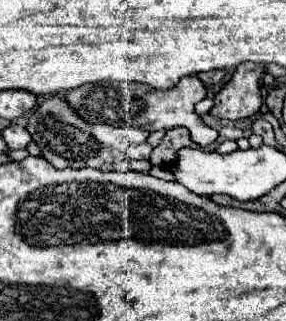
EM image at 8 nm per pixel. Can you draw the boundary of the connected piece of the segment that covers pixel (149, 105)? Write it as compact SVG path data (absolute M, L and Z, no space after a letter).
M198 76L182 78L170 90L152 90L140 88L140 84L122 84L122 82L102 82L102 84L86 84L66 92L66 102L82 116L82 120L90 124L110 124L110 126L136 126L142 130L166 130L174 126L186 126L191 139L200 146L210 146L218 132L208 128L200 116L194 112L194 104L206 96L204 84Z

